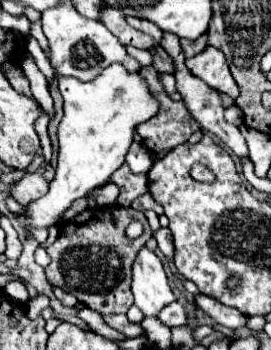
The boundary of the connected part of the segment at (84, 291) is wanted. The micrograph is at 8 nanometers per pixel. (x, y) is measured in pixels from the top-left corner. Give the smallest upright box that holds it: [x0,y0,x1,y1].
[45,209,153,315]

